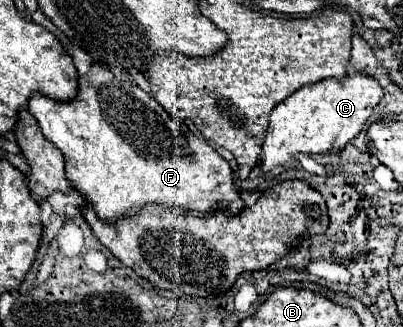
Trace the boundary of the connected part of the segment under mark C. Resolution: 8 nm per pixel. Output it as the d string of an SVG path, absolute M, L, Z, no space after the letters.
M347 71L343 79L321 79L317 83L305 85L303 89L297 89L293 95L289 95L285 101L275 105L269 121L269 131L263 143L263 153L261 153L261 169L269 173L275 167L285 167L295 153L325 153L329 149L337 151L343 149L347 141L357 137L363 131L365 121L373 113L373 107L383 99L385 91L379 85L377 79L373 79L365 71Z

